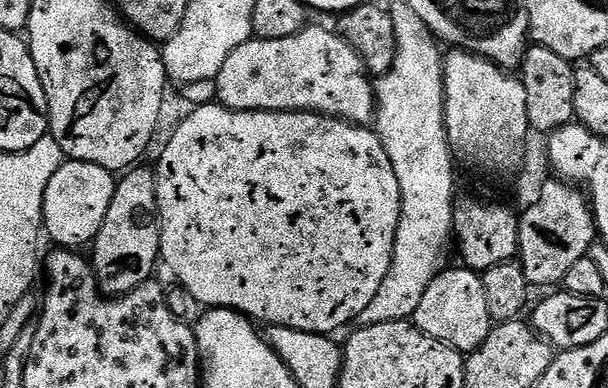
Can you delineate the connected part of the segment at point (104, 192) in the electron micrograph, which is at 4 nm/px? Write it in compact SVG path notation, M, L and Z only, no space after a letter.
M67 160L55 172L47 192L44 193L44 216L42 225L53 244L66 249L83 248L96 238L107 209L111 206L117 180L114 173L97 164Z

